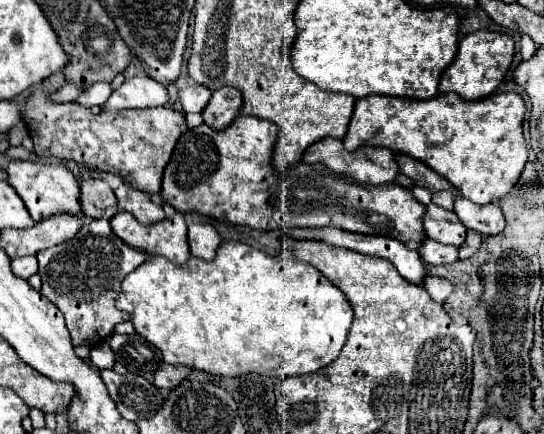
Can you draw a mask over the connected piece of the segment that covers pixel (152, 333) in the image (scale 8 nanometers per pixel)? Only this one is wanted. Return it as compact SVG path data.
M119 211L111 219L111 227L129 247L151 255L147 263L125 277L117 307L131 315L135 331L163 353L165 363L185 365L221 377L261 373L283 379L319 371L339 357L353 321L353 309L345 293L309 263L277 259L239 241L223 243L213 261L195 259L189 253L187 223L181 213L175 213L173 219L163 219L145 227L137 223L133 215Z

